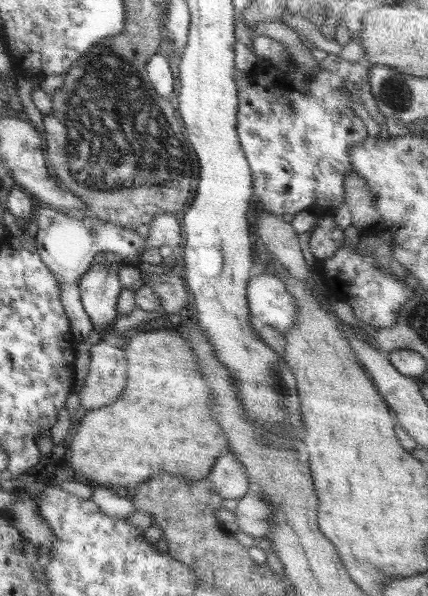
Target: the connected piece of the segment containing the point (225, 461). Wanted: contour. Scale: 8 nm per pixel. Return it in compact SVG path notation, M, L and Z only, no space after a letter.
M227 449L215 461L206 479L213 483L215 491L223 499L239 499L247 493L249 478L244 468Z

